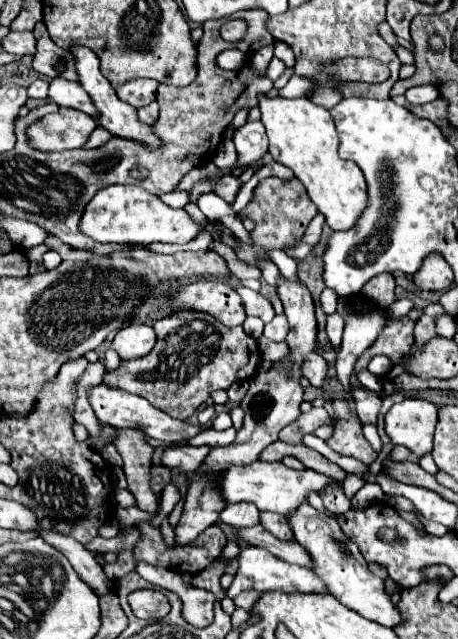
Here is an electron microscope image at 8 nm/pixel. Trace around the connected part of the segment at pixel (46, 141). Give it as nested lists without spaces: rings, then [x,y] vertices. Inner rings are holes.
[[[59,108],[53,114],[43,116],[29,126],[31,146],[41,152],[61,152],[69,148],[81,148],[91,132],[97,128],[91,116],[73,108]],[[53,140],[57,144],[53,144]]]

